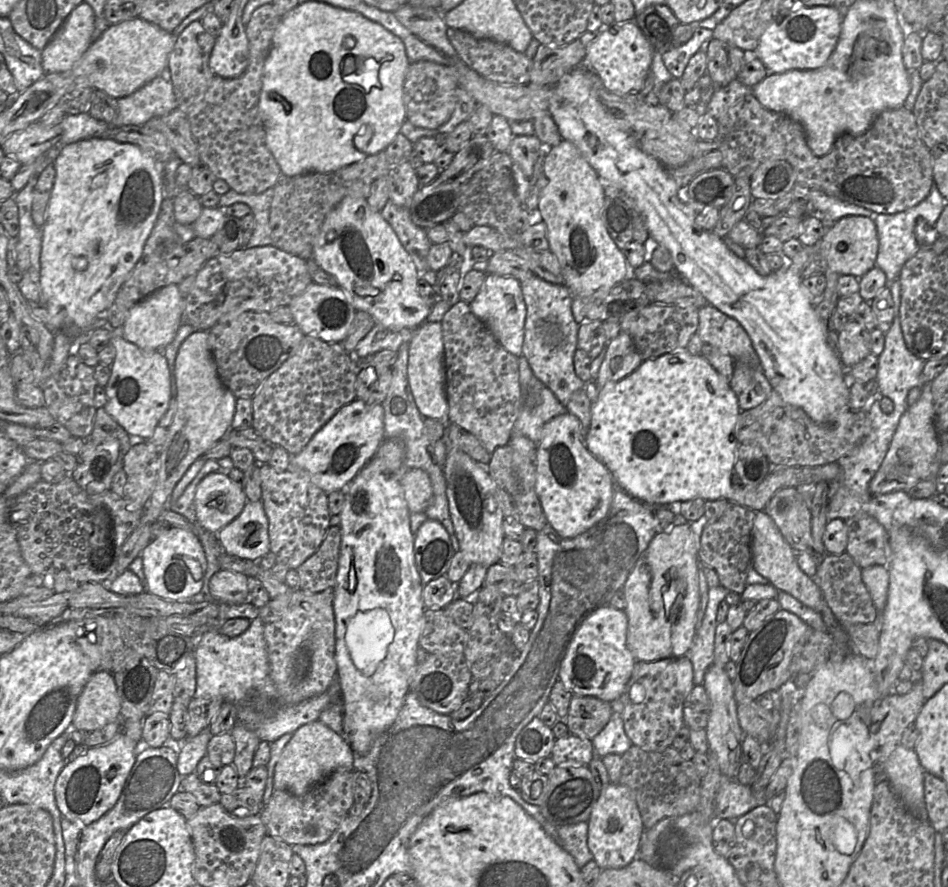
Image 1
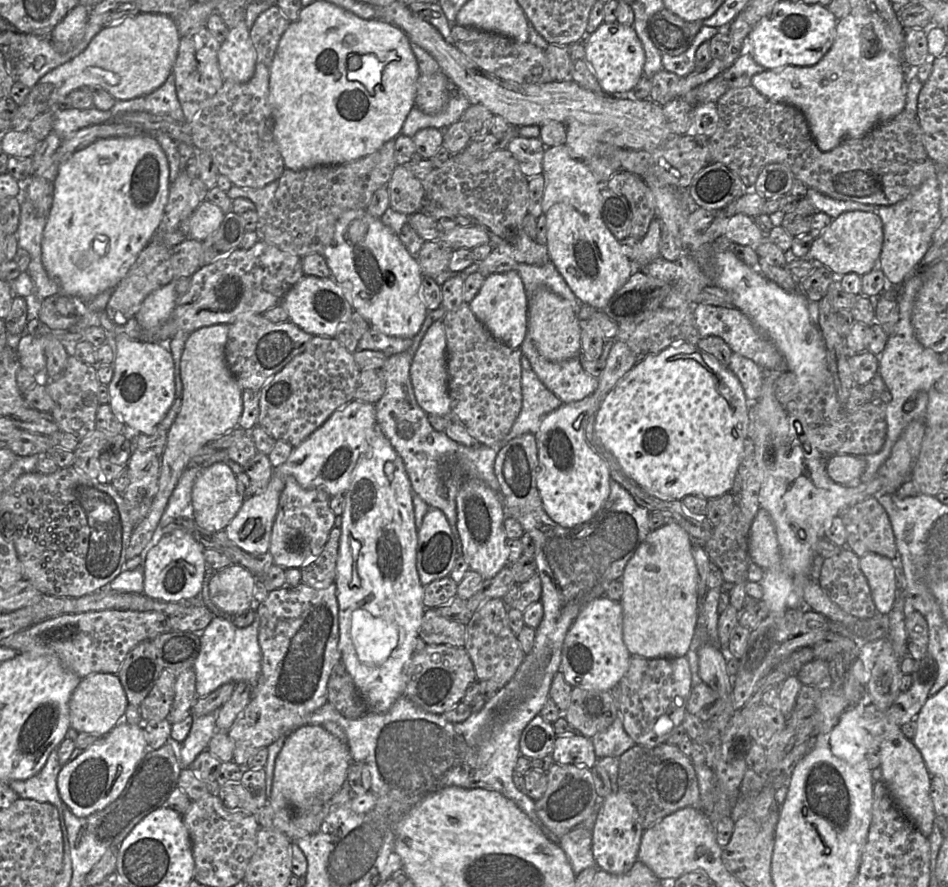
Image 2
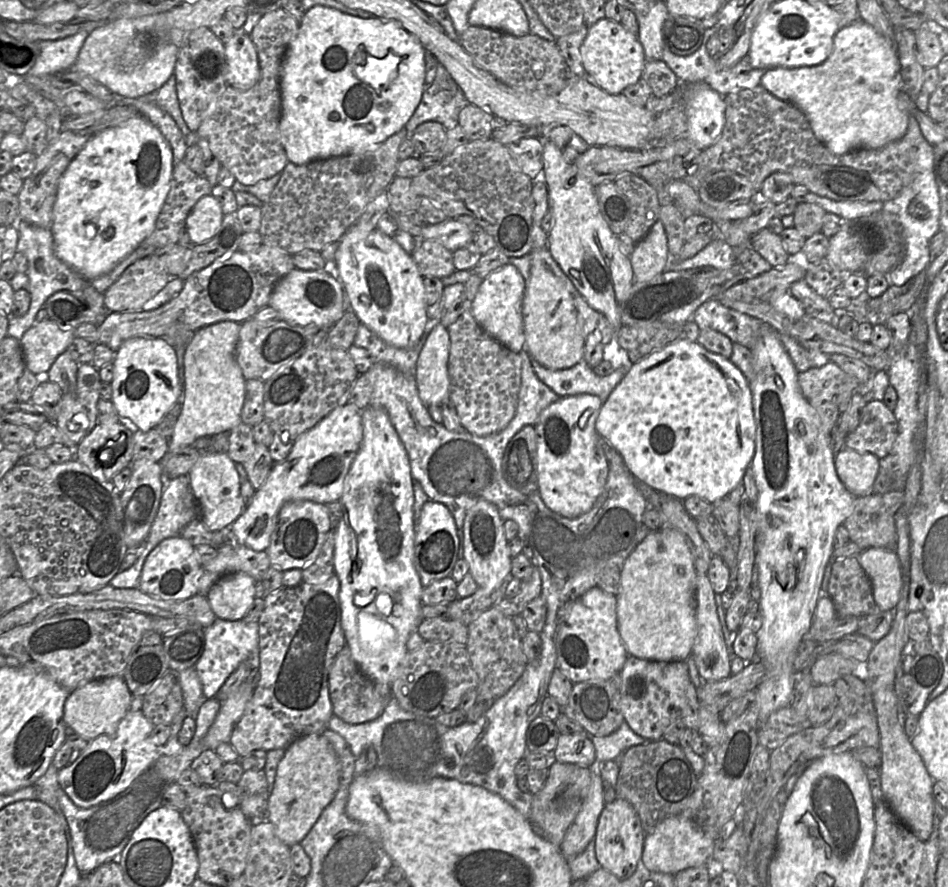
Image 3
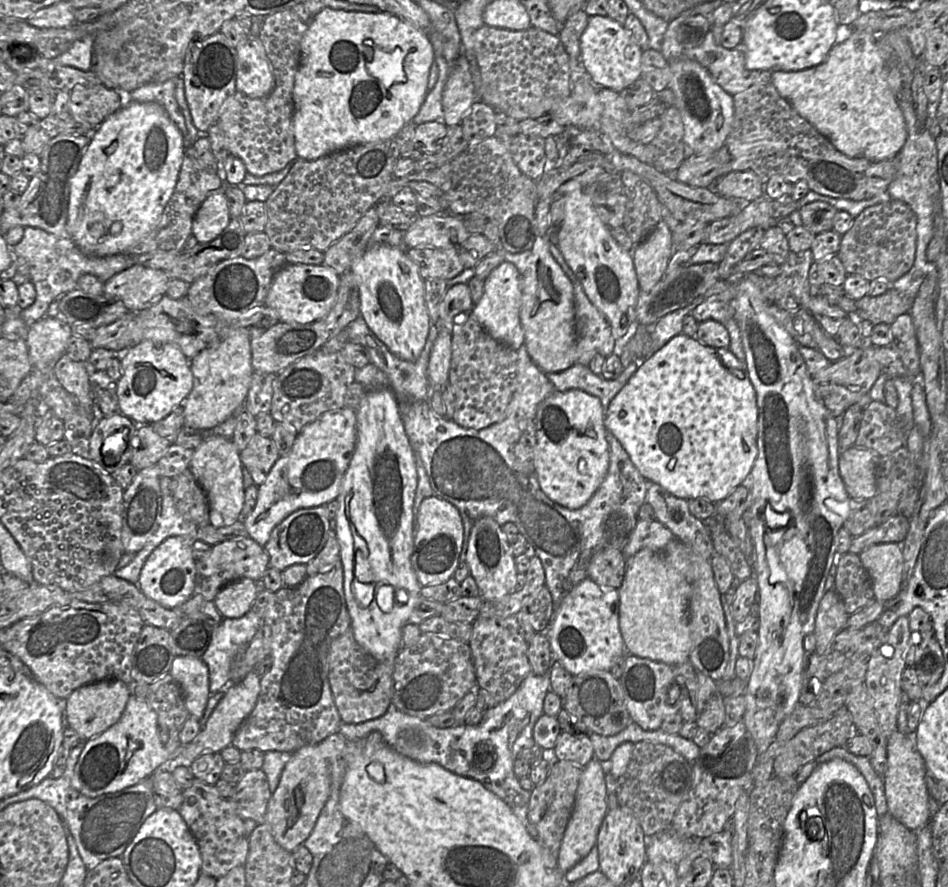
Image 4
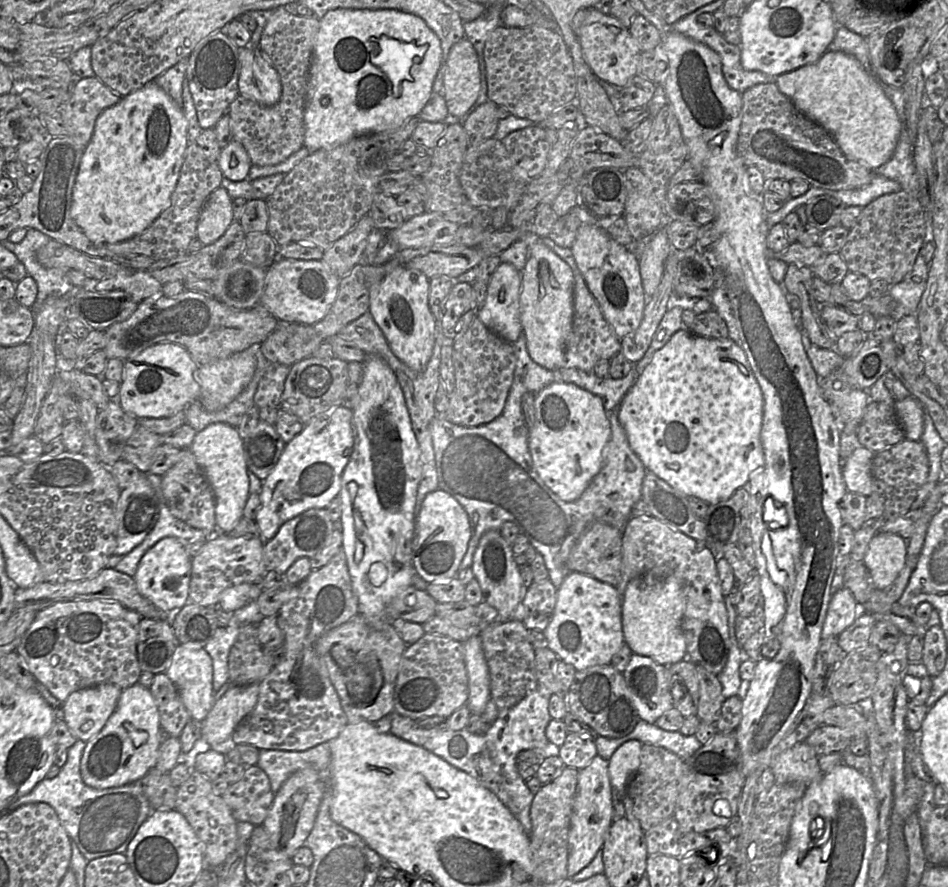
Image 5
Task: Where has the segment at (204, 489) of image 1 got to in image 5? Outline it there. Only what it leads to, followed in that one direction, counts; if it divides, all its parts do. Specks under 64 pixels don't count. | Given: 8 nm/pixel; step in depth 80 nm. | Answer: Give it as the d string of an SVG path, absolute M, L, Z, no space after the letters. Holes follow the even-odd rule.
M216 422L196 434L191 450L215 495L217 532L230 533L243 518L244 508L250 494L248 467L244 456L244 439L240 437L237 428Z

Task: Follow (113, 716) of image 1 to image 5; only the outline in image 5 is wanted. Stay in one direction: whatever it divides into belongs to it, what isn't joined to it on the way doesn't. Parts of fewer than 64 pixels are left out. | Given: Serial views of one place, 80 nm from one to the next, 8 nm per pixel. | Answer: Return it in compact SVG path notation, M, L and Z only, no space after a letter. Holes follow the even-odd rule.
M106 683L72 692L63 703L70 731L85 742L97 735L114 713L122 690Z

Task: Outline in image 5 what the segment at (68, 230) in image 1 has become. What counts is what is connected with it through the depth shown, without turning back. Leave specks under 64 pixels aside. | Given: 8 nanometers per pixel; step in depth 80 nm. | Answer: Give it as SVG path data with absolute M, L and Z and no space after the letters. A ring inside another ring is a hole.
M150 81L141 88L122 97L120 101L105 109L96 119L92 137L82 155L78 173L72 190L71 217L85 236L94 244L117 243L130 239L148 228L169 206L171 195L176 187L184 152L188 145L187 121L177 104L155 82Z

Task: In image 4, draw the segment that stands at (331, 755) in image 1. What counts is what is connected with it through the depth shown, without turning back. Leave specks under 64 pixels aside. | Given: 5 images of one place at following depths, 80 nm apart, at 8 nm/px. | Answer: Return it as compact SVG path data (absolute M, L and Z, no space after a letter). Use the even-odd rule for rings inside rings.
M318 744L305 745L291 753L276 790L271 794L266 823L275 841L292 853L311 834L331 791L331 768Z

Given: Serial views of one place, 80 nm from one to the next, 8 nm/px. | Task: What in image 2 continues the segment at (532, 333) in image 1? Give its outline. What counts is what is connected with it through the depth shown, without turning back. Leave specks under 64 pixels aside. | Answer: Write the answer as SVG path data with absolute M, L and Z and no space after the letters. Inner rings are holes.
M550 260L544 265L530 265L519 263L517 271L523 281L527 296L527 328L528 328L528 301L539 287L547 287L554 293L565 298L572 305L579 308L580 301L575 296L564 277ZM528 331L520 349L540 381L563 403L581 400L597 389L598 377L585 372L580 354L561 361L549 360L539 353Z

